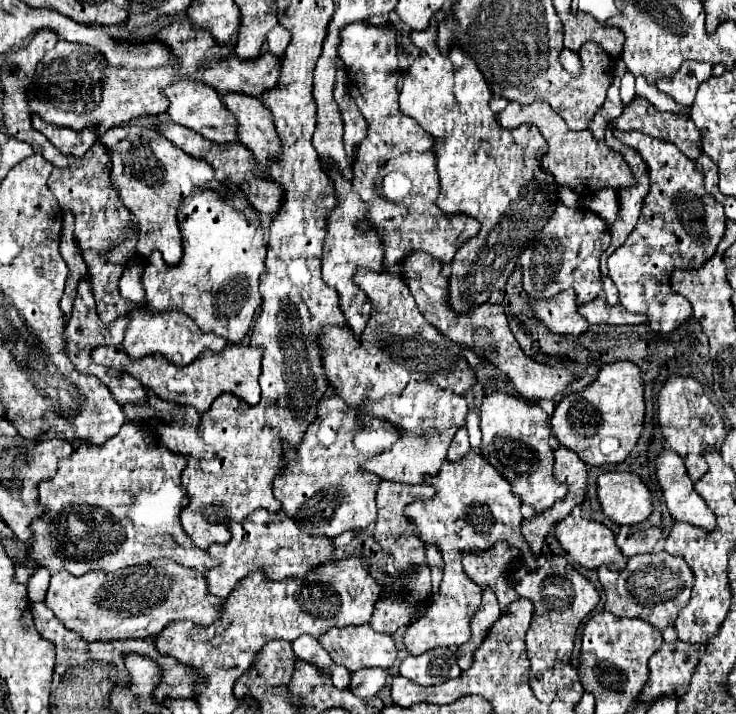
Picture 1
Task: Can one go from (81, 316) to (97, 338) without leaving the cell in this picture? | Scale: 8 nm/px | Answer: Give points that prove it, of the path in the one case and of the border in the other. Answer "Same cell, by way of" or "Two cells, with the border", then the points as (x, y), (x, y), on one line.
Same cell, by way of (88, 325)

